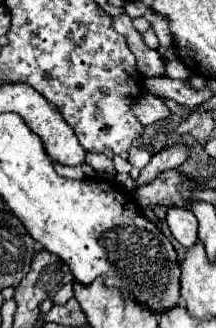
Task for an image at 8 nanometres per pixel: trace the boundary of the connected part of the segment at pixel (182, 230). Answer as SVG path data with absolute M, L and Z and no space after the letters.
M170 208L166 214L166 222L170 226L172 236L184 246L184 248L192 248L198 240L198 224L196 224L196 216L190 214L190 210L186 208Z

